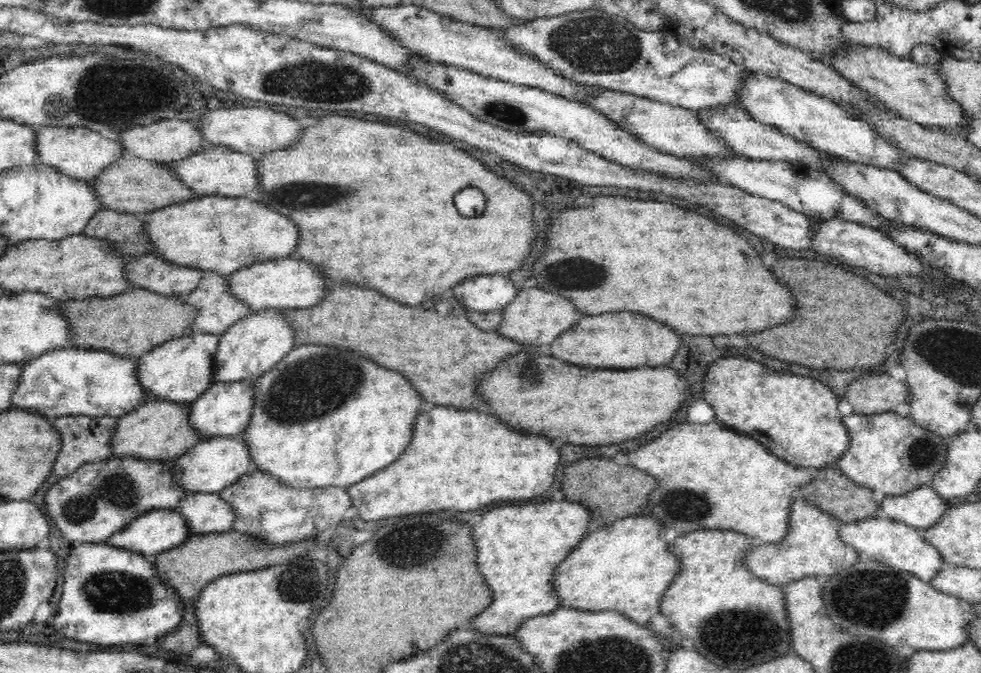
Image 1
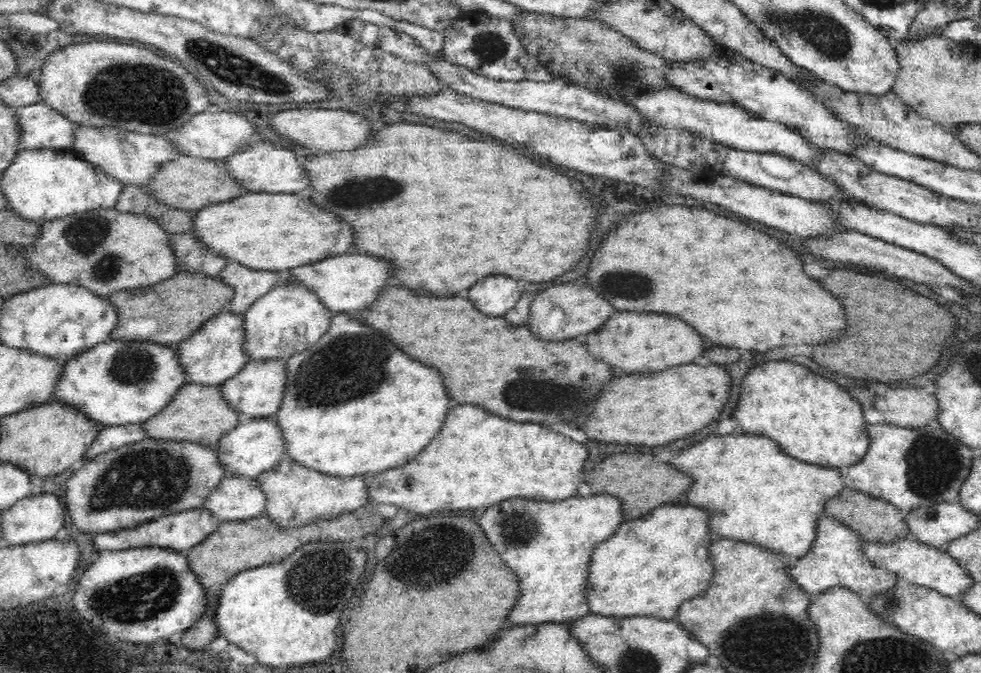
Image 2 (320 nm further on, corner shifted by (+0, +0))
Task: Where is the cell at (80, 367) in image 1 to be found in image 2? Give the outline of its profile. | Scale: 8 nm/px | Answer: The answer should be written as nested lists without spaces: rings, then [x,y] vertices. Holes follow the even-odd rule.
[[[108,340],[96,344],[86,352],[80,353],[66,362],[63,373],[54,392],[56,399],[73,406],[103,427],[127,424],[142,425],[172,402],[174,395],[180,392],[188,382],[184,365],[177,355],[179,343],[170,345],[152,340]]]

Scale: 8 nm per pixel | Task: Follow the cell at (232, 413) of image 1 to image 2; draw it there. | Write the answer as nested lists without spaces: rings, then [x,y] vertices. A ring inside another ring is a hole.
[[[287,359],[249,360],[244,368],[222,384],[222,396],[235,408],[242,419],[264,418],[280,410],[287,381]]]

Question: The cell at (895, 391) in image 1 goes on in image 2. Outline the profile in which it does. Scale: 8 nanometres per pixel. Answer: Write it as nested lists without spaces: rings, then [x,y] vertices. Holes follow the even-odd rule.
[[[896,388],[888,390],[875,400],[875,408],[884,414],[884,423],[902,428],[924,428],[929,422],[937,420],[939,404],[936,395],[924,392],[924,388]]]

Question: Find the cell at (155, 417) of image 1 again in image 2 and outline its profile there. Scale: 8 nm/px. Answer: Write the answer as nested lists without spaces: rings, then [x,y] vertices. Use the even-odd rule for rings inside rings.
[[[187,382],[162,412],[142,424],[147,436],[156,440],[175,440],[176,442],[185,440],[186,442],[199,442],[206,446],[217,446],[219,440],[243,419],[222,396],[222,383],[216,385]]]

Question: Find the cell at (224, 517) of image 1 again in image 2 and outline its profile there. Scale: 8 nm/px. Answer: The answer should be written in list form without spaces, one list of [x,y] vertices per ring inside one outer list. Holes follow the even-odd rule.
[[[228,475],[210,493],[204,506],[222,522],[242,521],[264,513],[266,501],[258,477]]]

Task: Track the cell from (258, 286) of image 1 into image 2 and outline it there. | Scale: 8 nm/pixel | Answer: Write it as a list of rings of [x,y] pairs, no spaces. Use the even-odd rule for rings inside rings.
[[[346,253],[342,256],[332,256],[316,264],[294,268],[290,272],[285,272],[285,278],[288,275],[306,289],[314,291],[332,313],[353,314],[362,308],[368,308],[378,300],[380,290],[386,286],[386,280],[392,276],[392,264],[368,254]]]

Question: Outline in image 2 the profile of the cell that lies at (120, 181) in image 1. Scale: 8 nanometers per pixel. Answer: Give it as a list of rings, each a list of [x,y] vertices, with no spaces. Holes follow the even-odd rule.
[[[178,154],[176,158],[164,163],[147,188],[156,200],[168,206],[195,212],[208,205],[222,204],[248,192],[239,180],[229,172],[226,160],[206,159],[199,156],[184,156]]]

